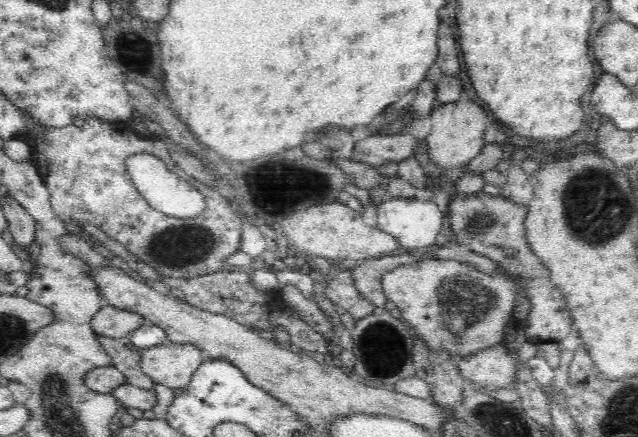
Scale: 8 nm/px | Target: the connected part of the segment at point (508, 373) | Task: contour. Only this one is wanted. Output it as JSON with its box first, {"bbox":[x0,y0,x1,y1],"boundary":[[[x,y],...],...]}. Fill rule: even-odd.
{"bbox":[458,342,539,388],"boundary":[[[539,342],[525,343],[517,351],[510,351],[503,345],[484,348],[478,353],[458,361],[463,380],[468,380],[481,388],[513,388],[519,364],[527,363],[538,352]]]}

